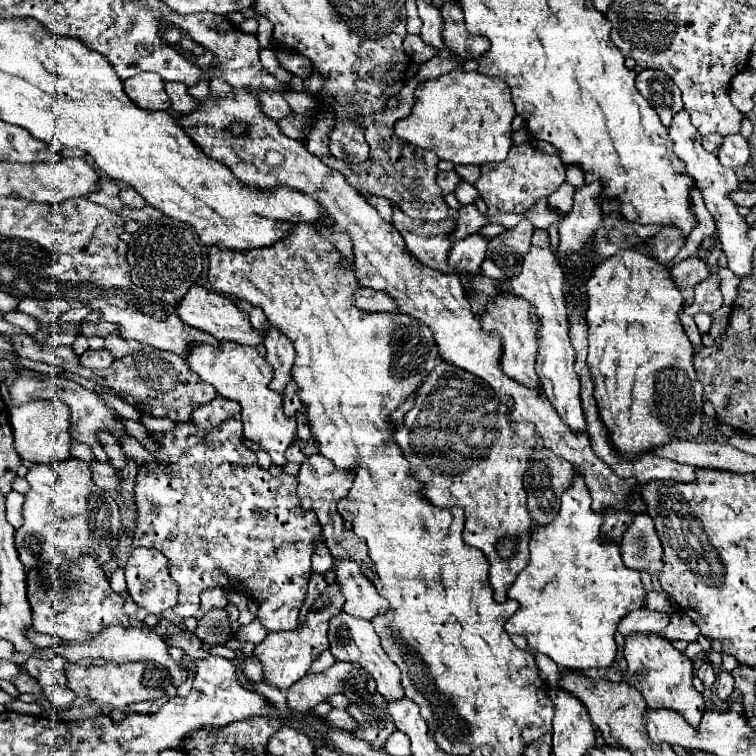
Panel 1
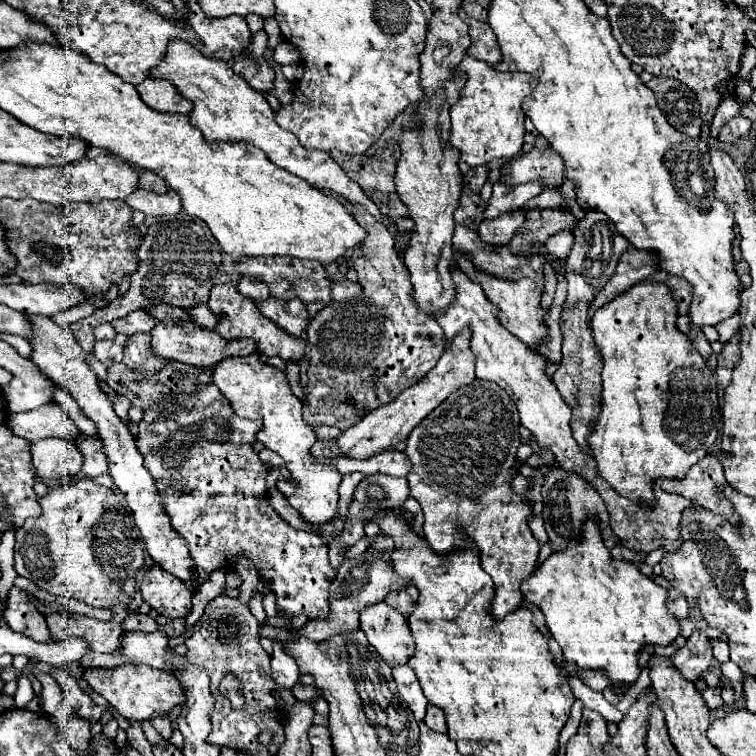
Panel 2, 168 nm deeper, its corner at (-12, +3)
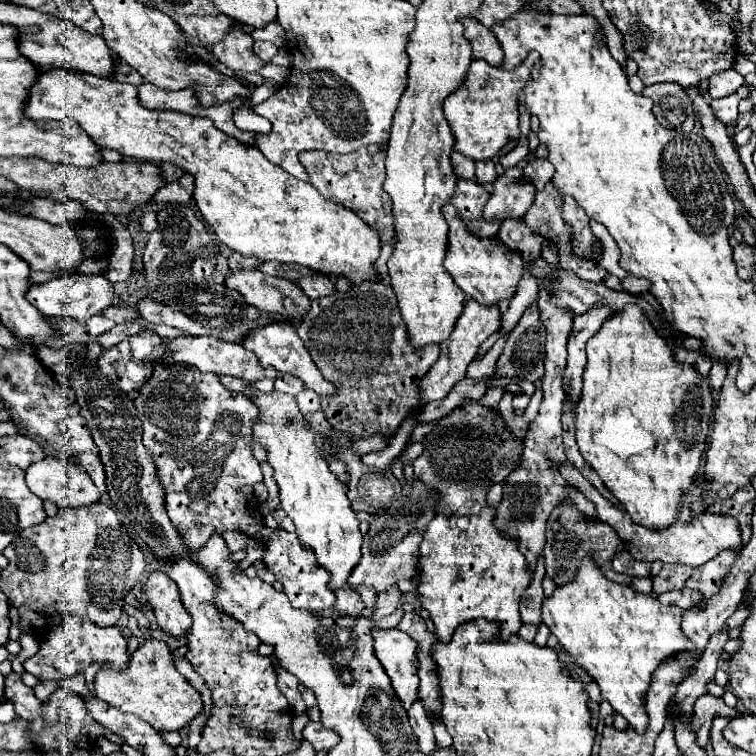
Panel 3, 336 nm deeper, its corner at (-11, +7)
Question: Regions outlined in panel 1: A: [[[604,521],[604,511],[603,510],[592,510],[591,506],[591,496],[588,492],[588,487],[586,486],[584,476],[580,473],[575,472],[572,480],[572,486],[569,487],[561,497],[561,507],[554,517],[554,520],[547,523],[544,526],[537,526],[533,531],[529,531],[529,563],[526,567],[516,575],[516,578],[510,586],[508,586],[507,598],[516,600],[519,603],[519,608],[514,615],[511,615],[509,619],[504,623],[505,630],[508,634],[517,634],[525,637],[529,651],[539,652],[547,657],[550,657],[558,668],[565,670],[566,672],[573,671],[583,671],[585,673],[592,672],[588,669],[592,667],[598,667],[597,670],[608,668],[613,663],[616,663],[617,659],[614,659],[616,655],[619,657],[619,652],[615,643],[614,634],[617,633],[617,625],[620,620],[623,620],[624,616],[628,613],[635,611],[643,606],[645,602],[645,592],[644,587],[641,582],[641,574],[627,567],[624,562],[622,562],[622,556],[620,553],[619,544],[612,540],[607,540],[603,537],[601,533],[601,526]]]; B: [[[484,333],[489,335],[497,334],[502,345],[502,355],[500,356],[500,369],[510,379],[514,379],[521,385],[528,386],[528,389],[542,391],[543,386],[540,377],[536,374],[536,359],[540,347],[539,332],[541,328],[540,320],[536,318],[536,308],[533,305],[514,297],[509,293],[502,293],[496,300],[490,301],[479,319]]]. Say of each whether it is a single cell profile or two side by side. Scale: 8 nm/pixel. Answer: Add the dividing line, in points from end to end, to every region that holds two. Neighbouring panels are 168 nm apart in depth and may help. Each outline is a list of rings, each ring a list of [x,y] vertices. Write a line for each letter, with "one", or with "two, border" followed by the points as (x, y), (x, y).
A: one
B: one

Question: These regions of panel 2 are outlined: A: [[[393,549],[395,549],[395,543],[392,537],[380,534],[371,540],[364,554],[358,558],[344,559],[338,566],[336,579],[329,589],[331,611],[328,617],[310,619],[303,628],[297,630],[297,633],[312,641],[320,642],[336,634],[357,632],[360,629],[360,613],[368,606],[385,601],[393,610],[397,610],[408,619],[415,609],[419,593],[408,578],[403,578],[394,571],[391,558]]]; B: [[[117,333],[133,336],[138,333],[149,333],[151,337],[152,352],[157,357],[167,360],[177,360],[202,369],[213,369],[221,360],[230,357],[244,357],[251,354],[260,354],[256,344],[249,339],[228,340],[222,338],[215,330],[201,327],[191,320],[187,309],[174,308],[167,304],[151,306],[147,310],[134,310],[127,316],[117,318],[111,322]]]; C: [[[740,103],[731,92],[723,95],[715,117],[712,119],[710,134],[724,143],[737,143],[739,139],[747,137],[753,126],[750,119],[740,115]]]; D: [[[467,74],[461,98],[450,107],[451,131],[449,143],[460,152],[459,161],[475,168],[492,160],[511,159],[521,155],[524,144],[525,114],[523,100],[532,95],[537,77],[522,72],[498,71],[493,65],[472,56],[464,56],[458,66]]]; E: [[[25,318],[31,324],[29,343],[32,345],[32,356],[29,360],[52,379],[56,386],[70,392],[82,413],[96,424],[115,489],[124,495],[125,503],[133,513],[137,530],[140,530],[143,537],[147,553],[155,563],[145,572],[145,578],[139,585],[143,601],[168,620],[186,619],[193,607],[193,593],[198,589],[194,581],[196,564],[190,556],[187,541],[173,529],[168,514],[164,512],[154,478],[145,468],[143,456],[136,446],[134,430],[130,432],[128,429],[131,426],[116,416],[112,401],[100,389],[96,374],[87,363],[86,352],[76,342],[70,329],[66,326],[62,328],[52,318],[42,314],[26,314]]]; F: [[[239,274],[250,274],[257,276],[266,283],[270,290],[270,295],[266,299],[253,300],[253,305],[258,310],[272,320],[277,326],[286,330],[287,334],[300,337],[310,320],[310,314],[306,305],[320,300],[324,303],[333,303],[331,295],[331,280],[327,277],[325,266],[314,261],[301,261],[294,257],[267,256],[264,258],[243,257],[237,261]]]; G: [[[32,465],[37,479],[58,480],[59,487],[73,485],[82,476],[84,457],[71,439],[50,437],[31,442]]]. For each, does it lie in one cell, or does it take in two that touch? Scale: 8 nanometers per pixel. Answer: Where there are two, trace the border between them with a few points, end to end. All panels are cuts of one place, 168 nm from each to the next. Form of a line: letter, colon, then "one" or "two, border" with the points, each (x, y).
A: two, border (410, 585), (400, 591), (393, 592), (387, 600)
B: two, border (146, 311), (156, 319), (156, 324), (150, 330), (150, 333)
C: two, border (739, 115), (731, 117), (719, 129), (717, 136)
D: one
E: two, border (155, 564), (157, 563), (165, 571), (175, 575), (192, 593)
F: two, border (270, 295), (285, 300), (298, 297), (305, 305)
G: one

